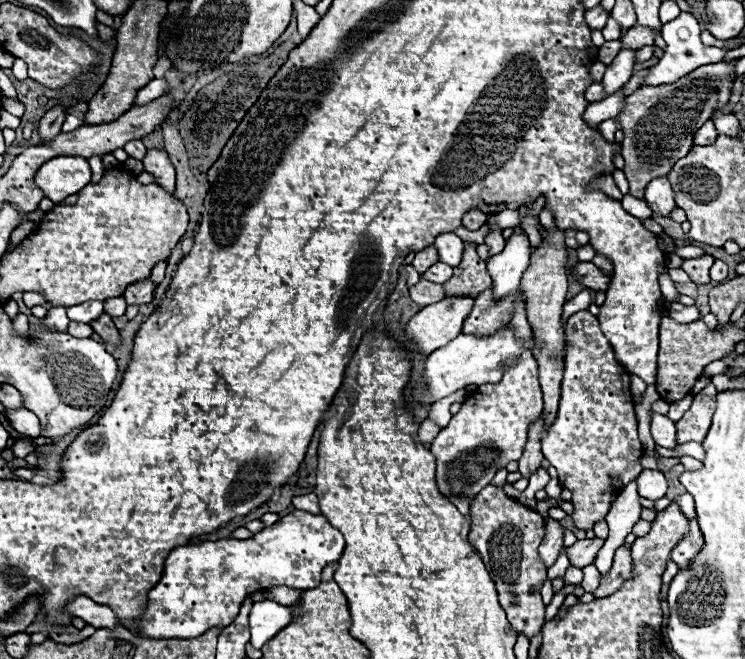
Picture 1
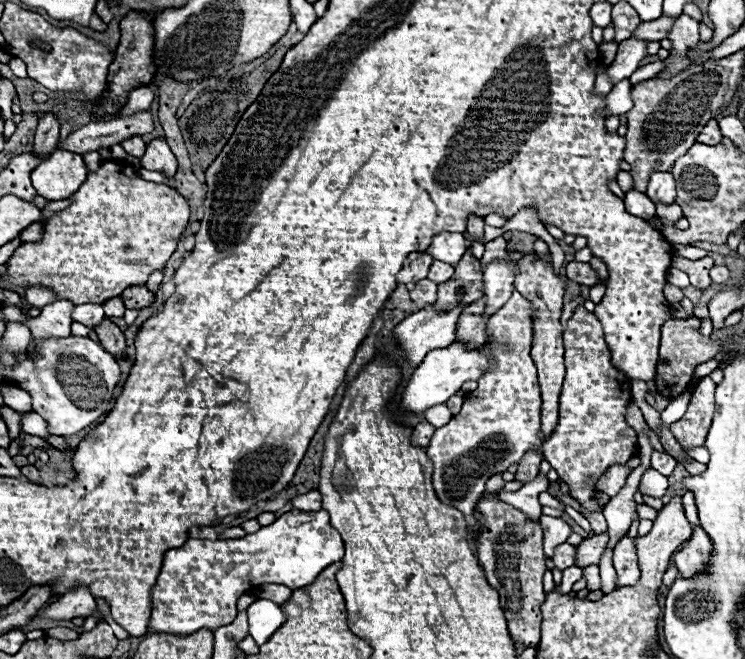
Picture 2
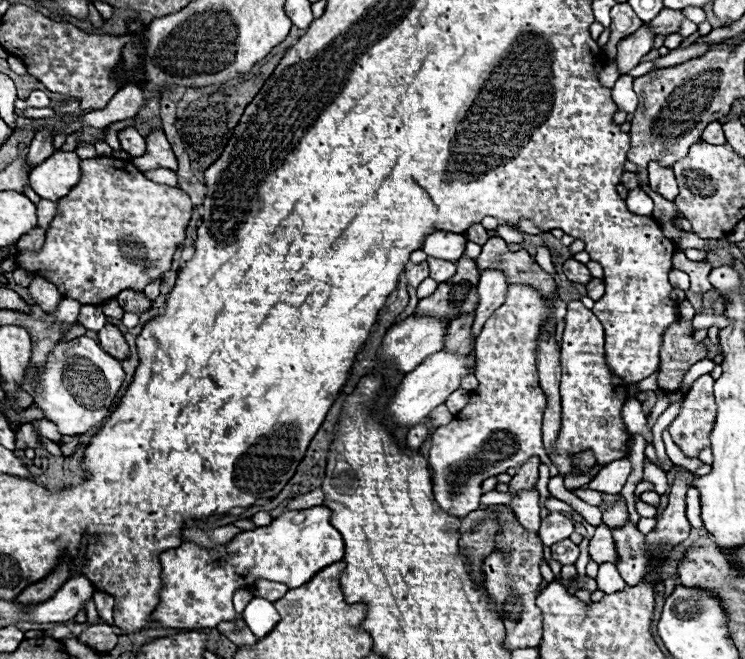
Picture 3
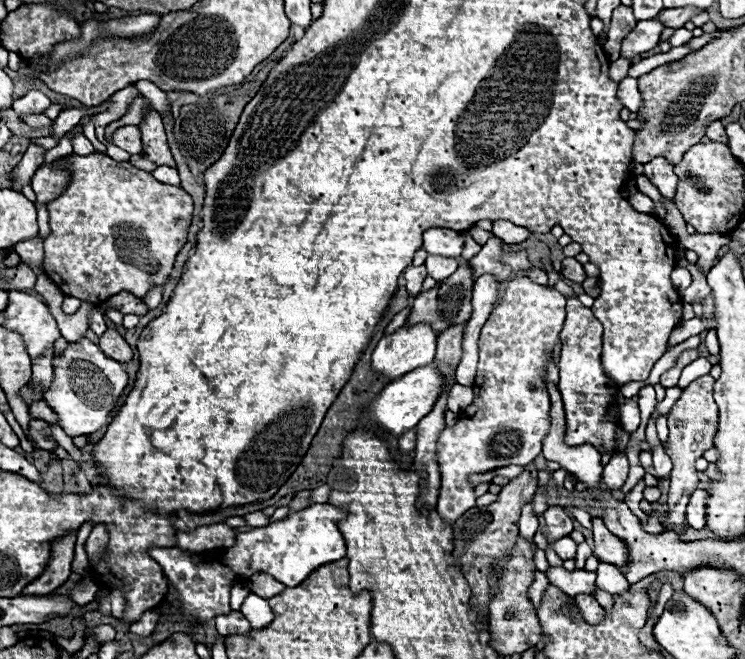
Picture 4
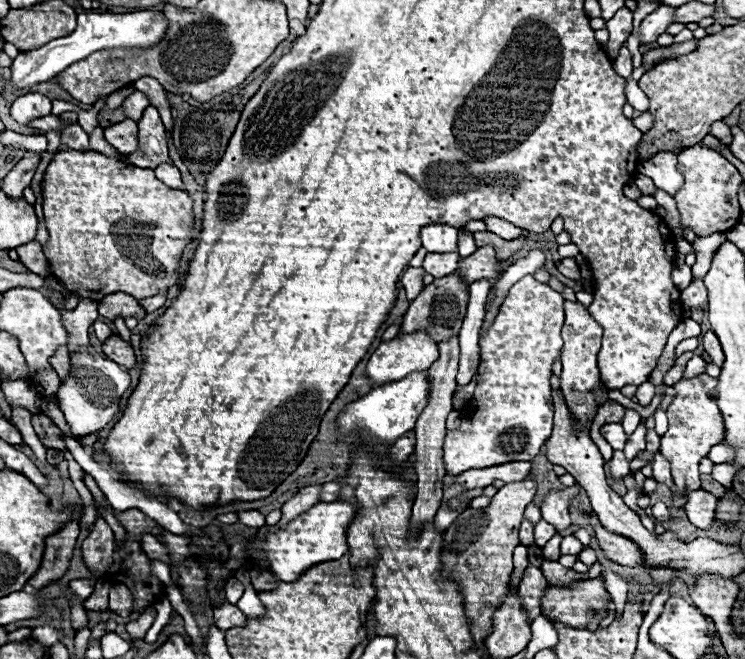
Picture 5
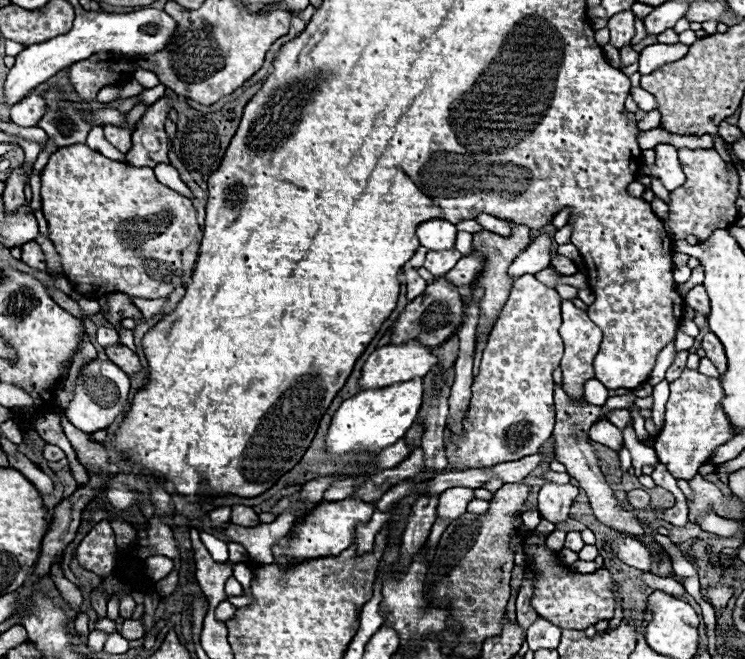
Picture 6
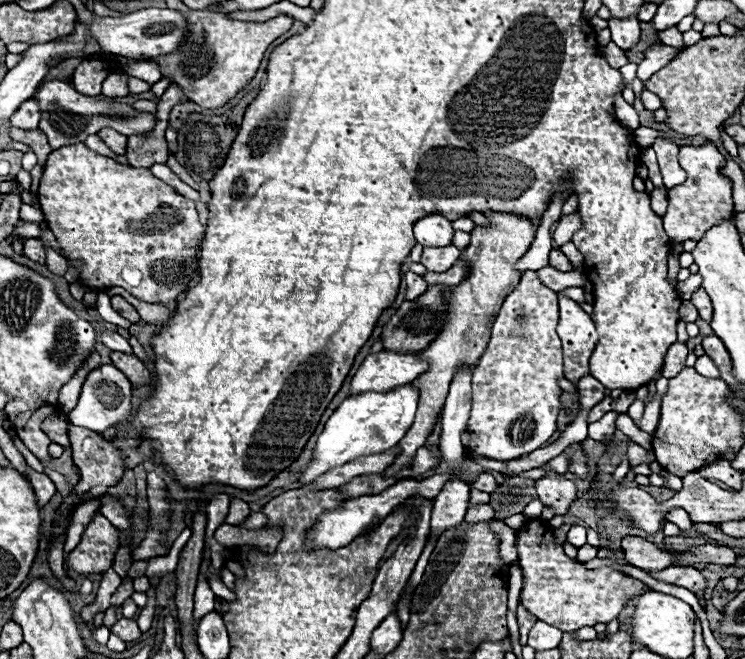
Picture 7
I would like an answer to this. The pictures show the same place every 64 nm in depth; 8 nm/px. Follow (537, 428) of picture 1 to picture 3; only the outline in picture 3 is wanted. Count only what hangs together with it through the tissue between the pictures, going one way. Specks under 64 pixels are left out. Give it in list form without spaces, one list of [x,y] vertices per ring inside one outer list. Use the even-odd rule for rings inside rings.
[[[530,458],[524,466],[520,466],[516,476],[512,476],[512,480],[508,484],[510,486],[508,494],[516,496],[522,490],[532,490],[536,486],[536,480],[538,480],[538,466],[540,466],[538,458]]]

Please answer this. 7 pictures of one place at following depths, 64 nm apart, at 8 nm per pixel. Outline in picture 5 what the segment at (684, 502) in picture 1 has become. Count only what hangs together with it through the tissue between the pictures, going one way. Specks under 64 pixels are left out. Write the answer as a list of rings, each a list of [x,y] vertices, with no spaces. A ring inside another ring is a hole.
[[[692,490],[687,493],[688,502],[685,505],[685,511],[688,520],[700,530],[708,528],[722,528],[720,522],[714,520],[714,506],[717,498],[704,490]]]

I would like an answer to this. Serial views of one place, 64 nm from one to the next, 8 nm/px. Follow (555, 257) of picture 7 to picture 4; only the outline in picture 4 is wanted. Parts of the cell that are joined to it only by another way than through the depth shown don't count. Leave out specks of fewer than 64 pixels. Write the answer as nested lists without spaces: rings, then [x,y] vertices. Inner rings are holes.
[[[566,258],[566,260],[562,262],[562,274],[564,274],[568,280],[580,282],[580,284],[586,280],[586,274],[584,274],[582,264],[576,262],[574,258]]]

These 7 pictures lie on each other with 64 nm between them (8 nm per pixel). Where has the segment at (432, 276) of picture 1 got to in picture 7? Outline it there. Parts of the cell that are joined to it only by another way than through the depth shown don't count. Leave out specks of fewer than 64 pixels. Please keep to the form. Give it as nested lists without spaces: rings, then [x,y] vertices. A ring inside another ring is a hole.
[[[452,244],[450,246],[442,246],[442,248],[428,248],[428,246],[424,246],[420,262],[428,270],[432,270],[432,272],[444,272],[450,266],[454,266],[458,256],[460,256],[460,250],[456,246],[452,246]]]

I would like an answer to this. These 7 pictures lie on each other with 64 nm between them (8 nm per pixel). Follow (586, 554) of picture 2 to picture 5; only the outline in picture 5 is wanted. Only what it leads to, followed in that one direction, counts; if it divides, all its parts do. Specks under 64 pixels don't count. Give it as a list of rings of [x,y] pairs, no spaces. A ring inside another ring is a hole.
[[[596,522],[596,526],[598,526],[596,528],[598,544],[610,560],[614,560],[616,564],[622,564],[622,566],[630,566],[630,568],[644,566],[644,554],[640,552],[638,544],[634,544],[632,540],[620,536],[620,534],[612,534],[612,532],[604,530],[598,522]]]

